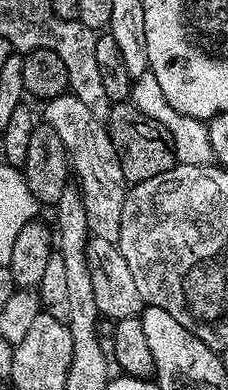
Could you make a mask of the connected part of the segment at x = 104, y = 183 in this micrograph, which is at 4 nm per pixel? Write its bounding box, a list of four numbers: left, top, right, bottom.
[44,92,127,242]

